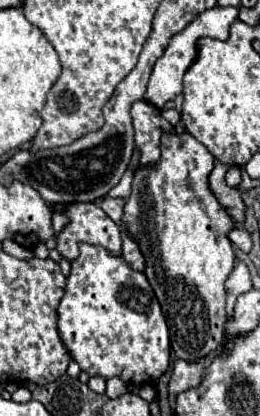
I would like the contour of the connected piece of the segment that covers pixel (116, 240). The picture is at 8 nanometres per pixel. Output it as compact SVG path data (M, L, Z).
M68 203L60 209L68 217L68 225L56 235L56 251L72 261L80 253L78 245L80 243L90 243L90 245L100 245L104 247L110 255L122 255L122 233L120 227L96 205L96 203Z

